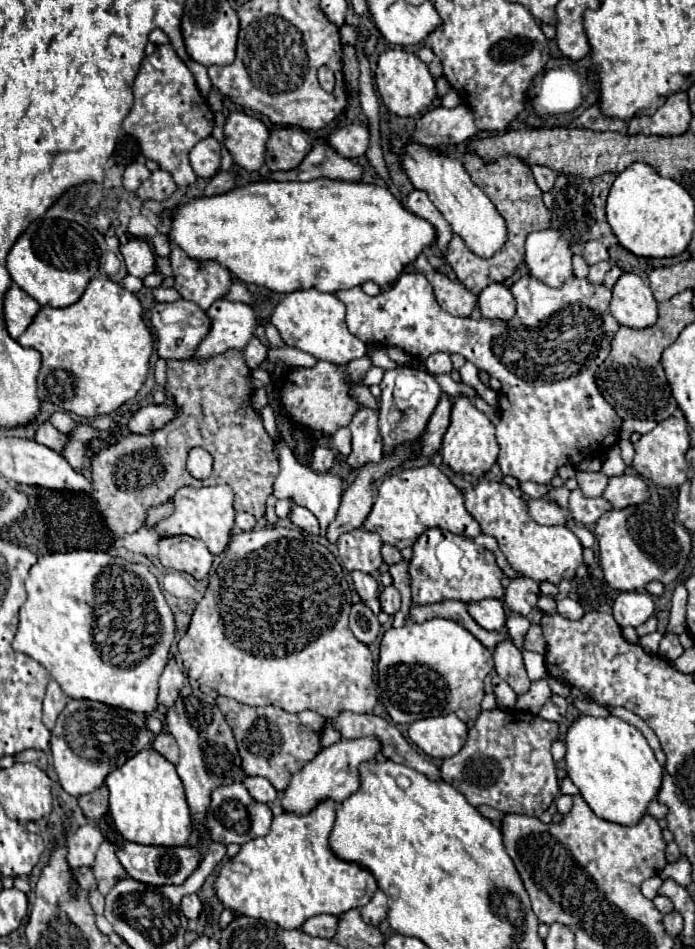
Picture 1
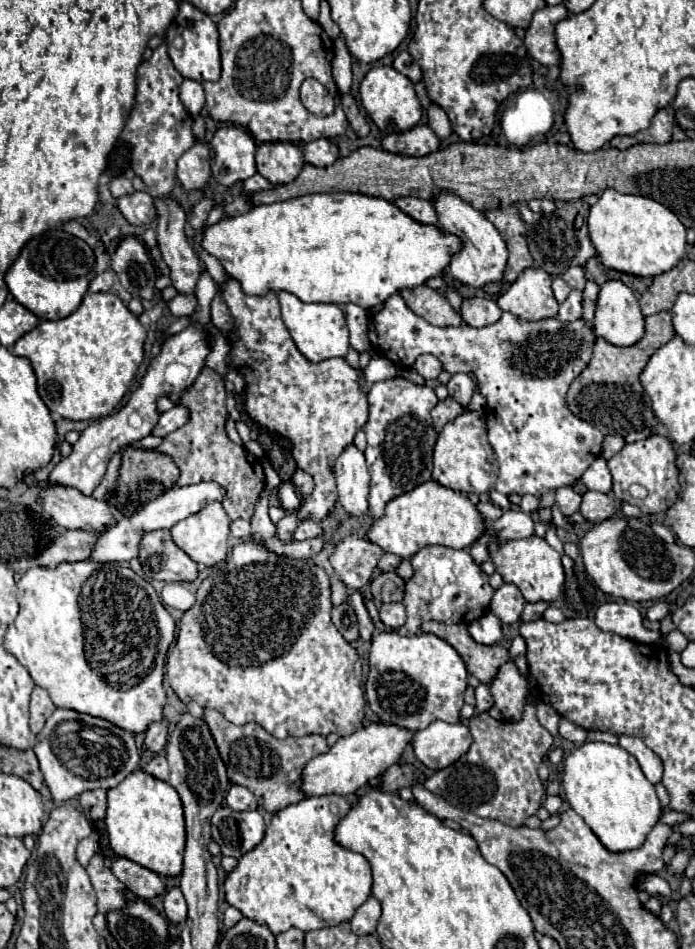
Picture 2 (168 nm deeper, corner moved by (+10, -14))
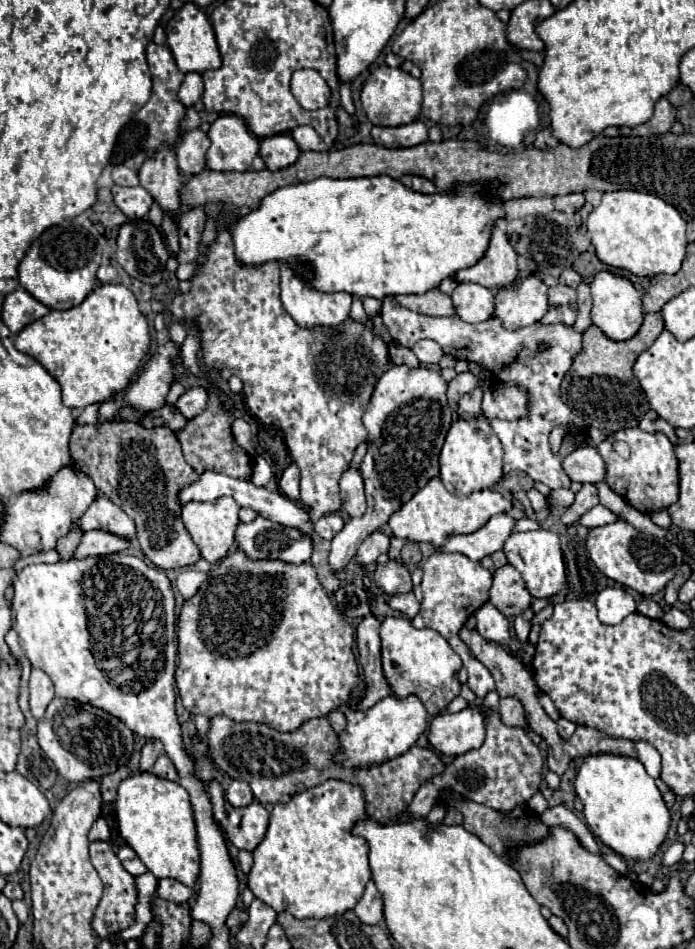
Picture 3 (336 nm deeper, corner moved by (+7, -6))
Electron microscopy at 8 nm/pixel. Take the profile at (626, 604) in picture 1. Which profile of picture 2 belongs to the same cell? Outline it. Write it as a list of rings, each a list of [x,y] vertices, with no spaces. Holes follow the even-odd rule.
[[[625,601],[603,603],[597,609],[595,623],[601,631],[617,633],[617,635],[633,639],[633,641],[659,641],[661,639],[659,631],[649,631],[643,627],[639,609]]]

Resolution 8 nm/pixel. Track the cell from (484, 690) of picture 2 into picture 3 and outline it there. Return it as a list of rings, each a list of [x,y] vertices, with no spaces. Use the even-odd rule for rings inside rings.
[[[436,549],[422,563],[422,569],[424,569],[422,583],[414,587],[414,595],[420,603],[420,611],[412,619],[412,625],[416,629],[424,629],[424,627],[434,629],[450,643],[450,647],[462,657],[464,667],[468,669],[468,687],[482,699],[486,693],[494,691],[494,679],[490,671],[470,655],[468,647],[460,641],[458,631],[466,623],[466,619],[472,617],[488,601],[488,591],[492,587],[492,571],[488,571],[478,561],[472,561],[462,553],[446,553],[440,549]]]

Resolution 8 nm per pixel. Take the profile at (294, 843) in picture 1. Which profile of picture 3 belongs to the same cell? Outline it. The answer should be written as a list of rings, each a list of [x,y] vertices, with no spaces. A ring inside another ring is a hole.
[[[328,779],[320,787],[302,791],[288,803],[274,805],[266,837],[254,849],[254,865],[246,875],[246,887],[254,893],[256,899],[270,905],[276,913],[288,911],[296,919],[326,919],[354,909],[356,901],[364,893],[366,883],[370,881],[368,841],[350,835],[352,823],[356,823],[360,815],[366,815],[360,787],[336,779]]]

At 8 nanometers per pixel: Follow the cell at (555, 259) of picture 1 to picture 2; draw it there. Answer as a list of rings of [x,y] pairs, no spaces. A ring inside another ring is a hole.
[[[537,267],[525,269],[517,281],[497,299],[497,305],[501,311],[517,315],[517,319],[523,323],[555,317],[559,311],[559,303],[551,291],[551,275]]]

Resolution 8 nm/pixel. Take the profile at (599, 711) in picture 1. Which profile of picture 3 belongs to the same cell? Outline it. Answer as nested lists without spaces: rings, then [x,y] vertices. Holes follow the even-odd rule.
[[[638,739],[638,741],[634,741],[634,749],[636,749],[636,757],[640,759],[640,763],[646,767],[646,771],[648,771],[648,775],[650,777],[660,777],[660,753],[658,753],[658,749],[652,745],[652,743],[648,743],[648,741],[644,741],[644,739]]]

